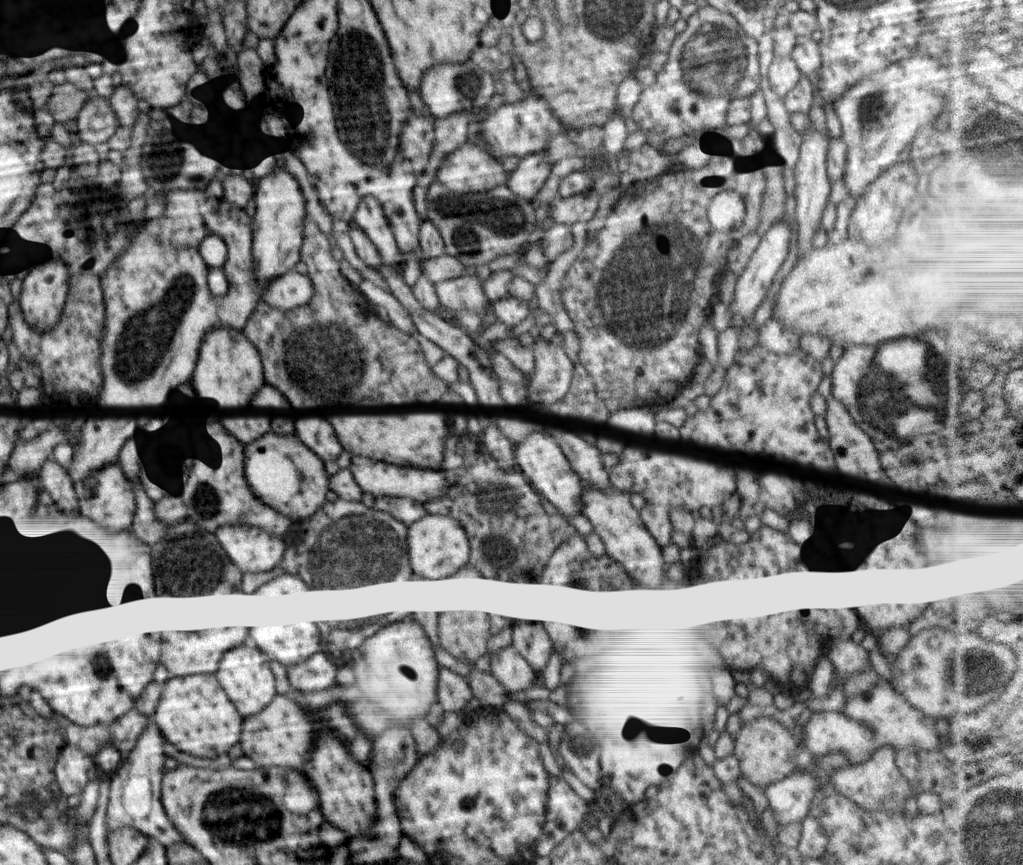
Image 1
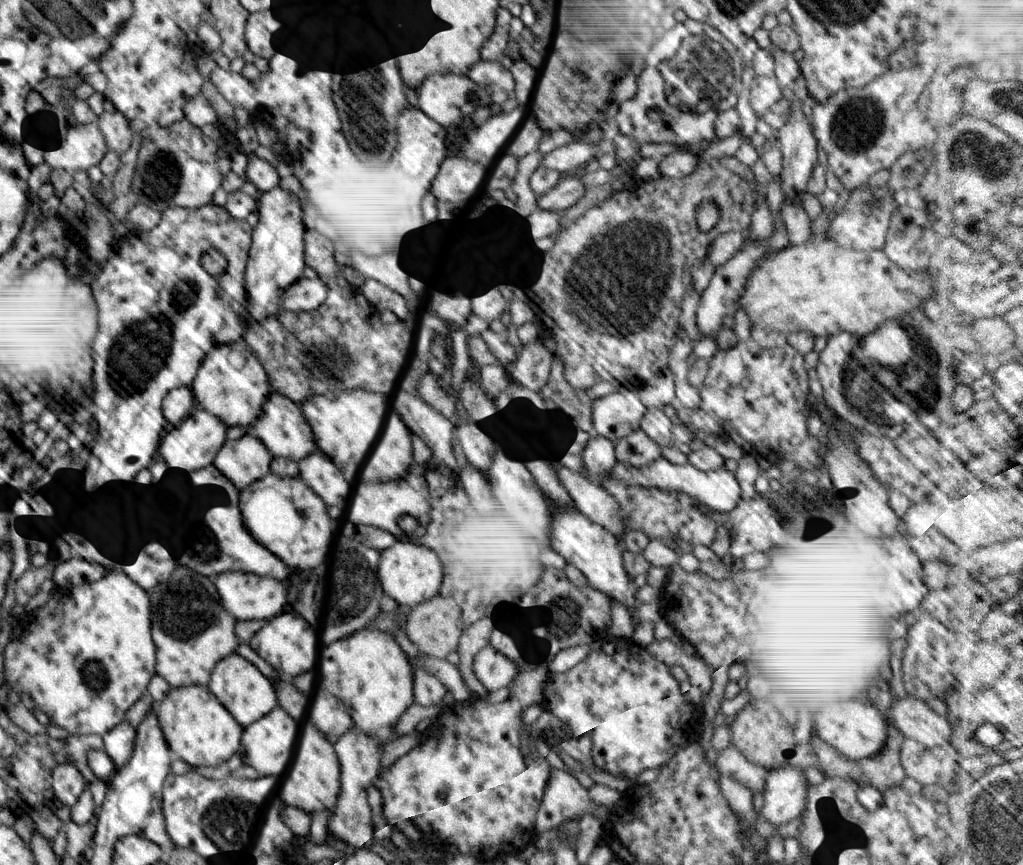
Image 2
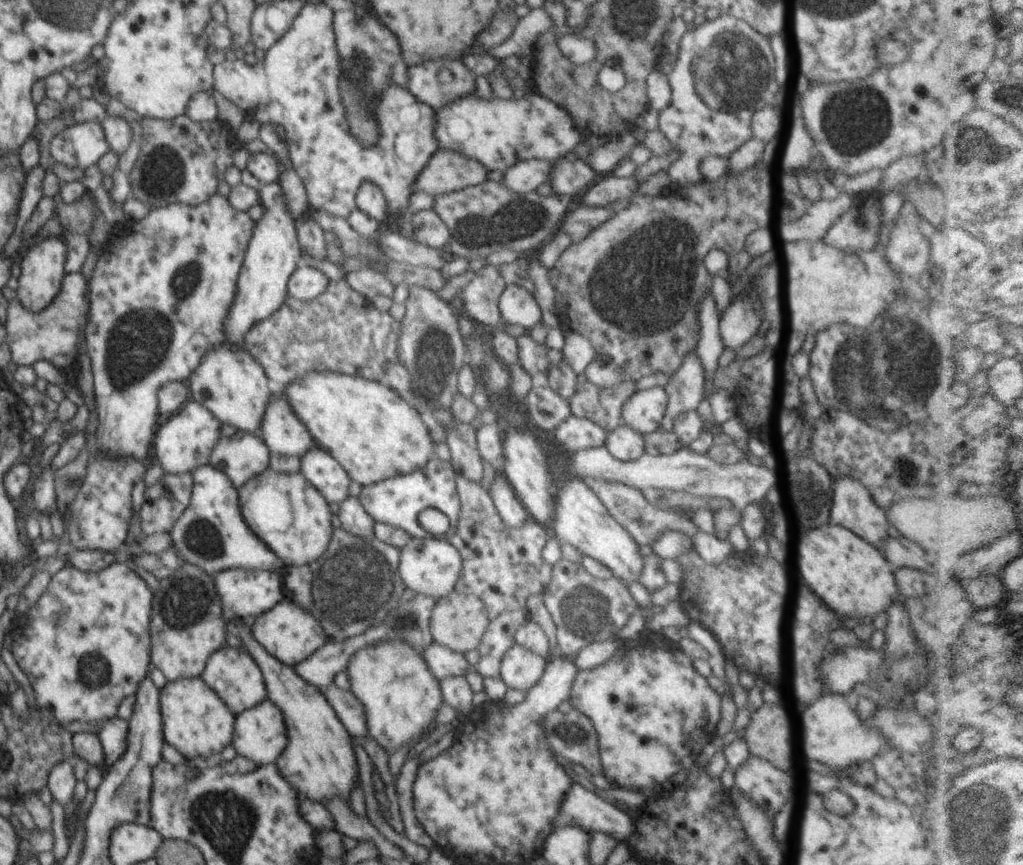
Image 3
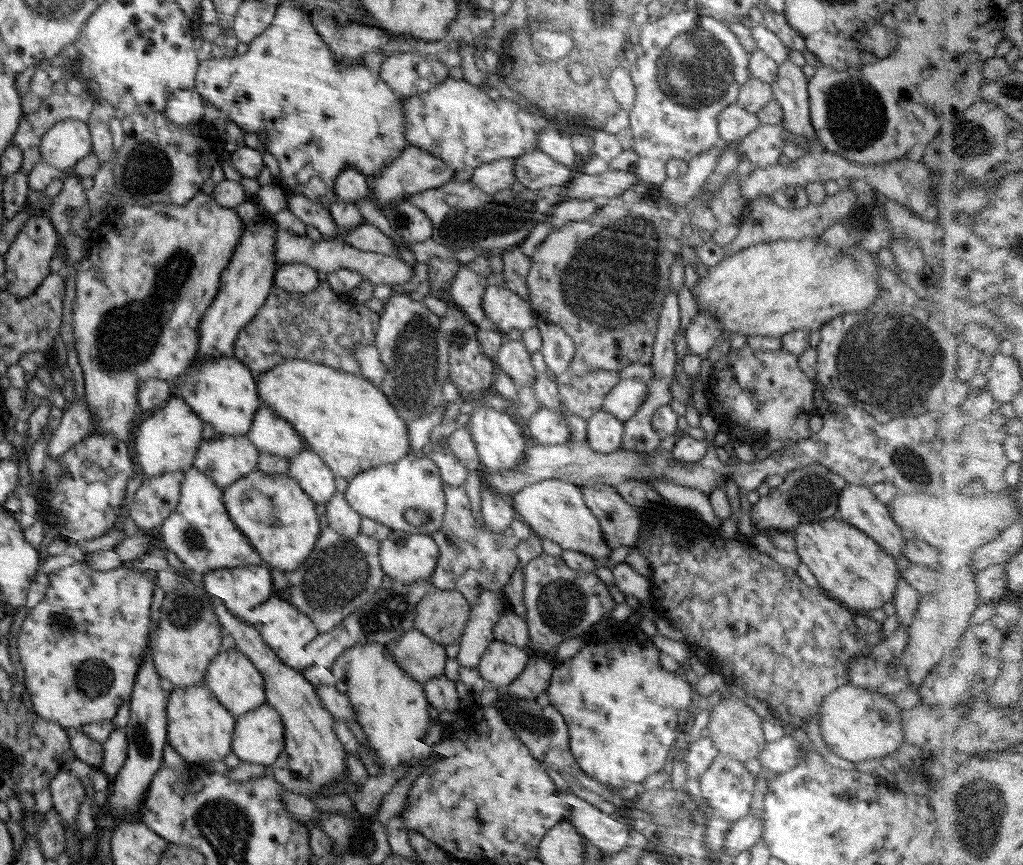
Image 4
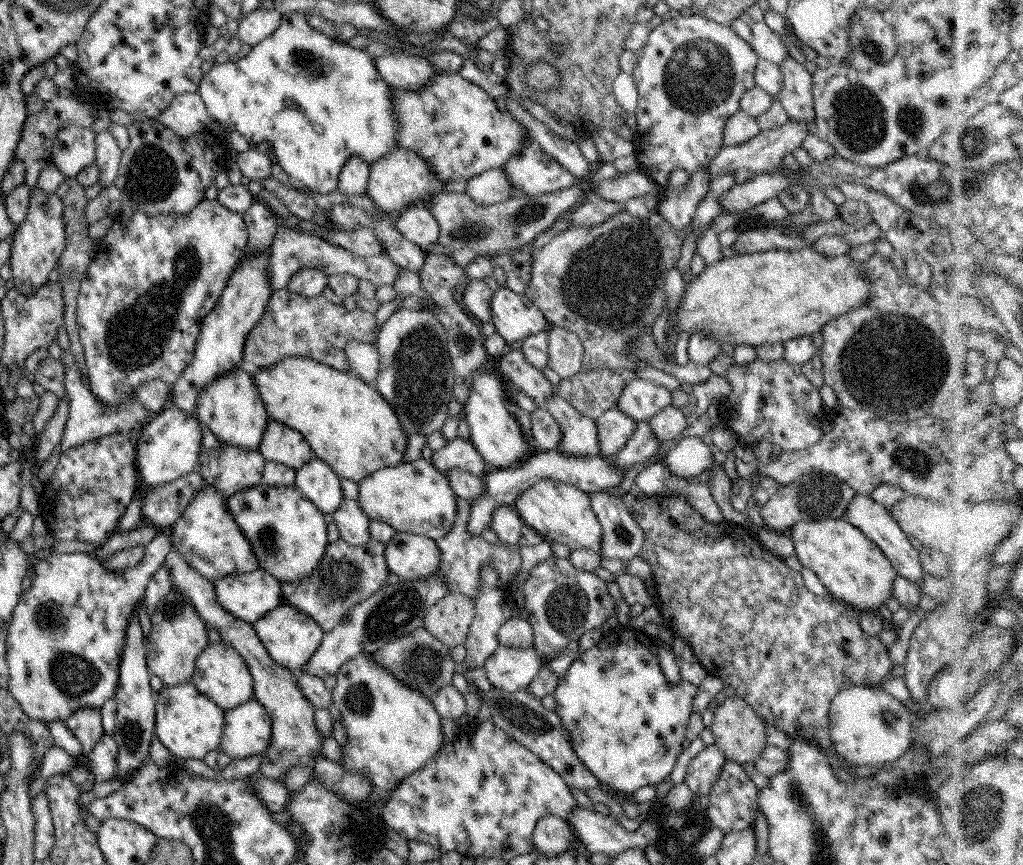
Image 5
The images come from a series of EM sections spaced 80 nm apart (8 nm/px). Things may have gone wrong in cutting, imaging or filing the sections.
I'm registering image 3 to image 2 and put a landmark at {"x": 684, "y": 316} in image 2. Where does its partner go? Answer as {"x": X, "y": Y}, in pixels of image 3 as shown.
{"x": 719, "y": 314}

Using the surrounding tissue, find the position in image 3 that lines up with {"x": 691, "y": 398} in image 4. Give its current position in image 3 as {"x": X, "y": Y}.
{"x": 717, "y": 402}

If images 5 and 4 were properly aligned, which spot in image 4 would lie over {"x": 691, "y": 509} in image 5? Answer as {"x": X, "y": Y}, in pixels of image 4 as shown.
{"x": 682, "y": 505}

